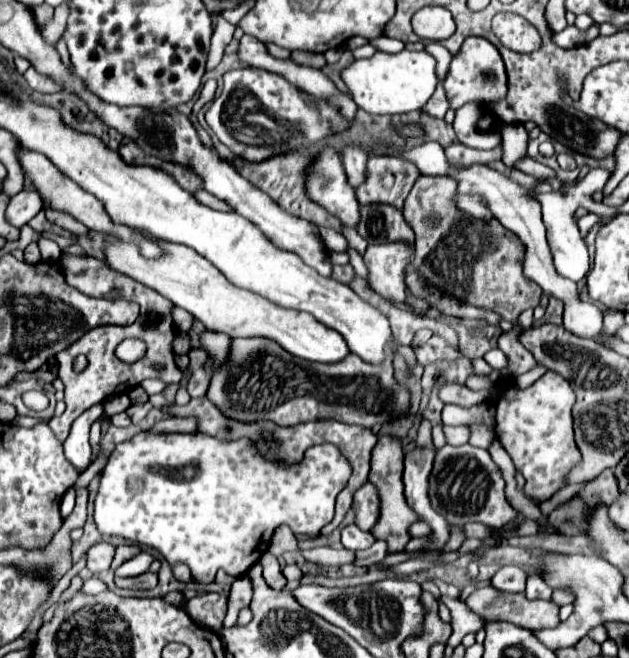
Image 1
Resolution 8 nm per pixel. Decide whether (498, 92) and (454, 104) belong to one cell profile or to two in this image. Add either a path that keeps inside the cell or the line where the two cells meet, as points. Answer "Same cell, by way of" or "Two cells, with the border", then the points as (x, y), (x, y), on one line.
Same cell, by way of (457, 101)

